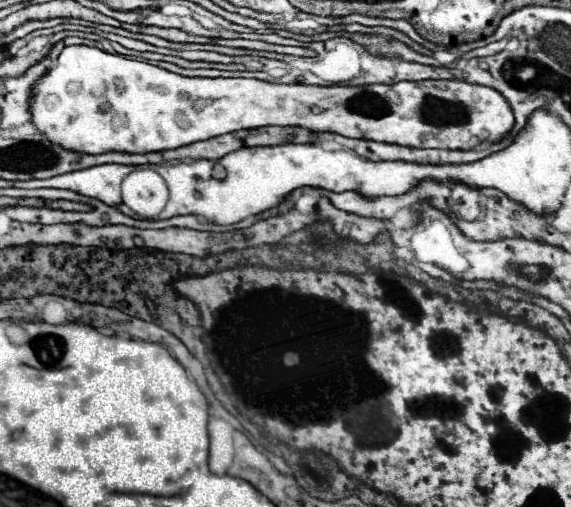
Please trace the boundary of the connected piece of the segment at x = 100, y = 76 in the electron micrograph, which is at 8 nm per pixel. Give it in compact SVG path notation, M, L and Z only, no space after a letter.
M70 45L64 47L62 53L56 59L56 65L48 69L32 87L32 97L30 97L30 115L34 127L48 137L54 145L62 145L68 151L78 151L78 153L90 153L90 155L100 155L108 151L122 151L122 153L152 153L152 151L166 151L166 149L178 149L196 141L206 141L224 133L232 131L242 131L242 129L258 129L258 127L268 127L268 125L300 125L310 131L330 131L338 133L344 137L356 137L356 139L370 139L370 141L382 141L382 143L396 143L396 145L406 145L406 147L432 147L432 149L474 149L480 141L500 141L512 125L512 109L508 109L508 101L500 97L494 89L488 89L484 85L472 85L466 81L418 81L418 83L396 83L396 85L360 85L360 87L350 87L350 85L330 85L330 87L316 87L316 85L282 85L282 83L268 83L268 81L258 81L258 79L244 79L244 77L182 77L176 73L170 73L162 67L156 67L148 61L138 61L138 59L128 59L124 55L116 53L106 53L98 47L88 47L88 45Z

